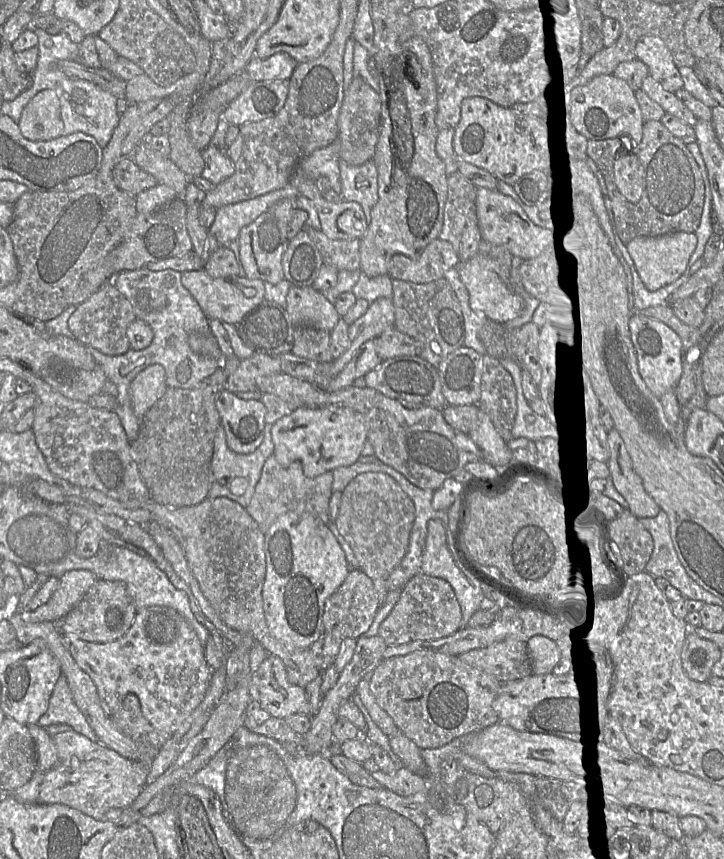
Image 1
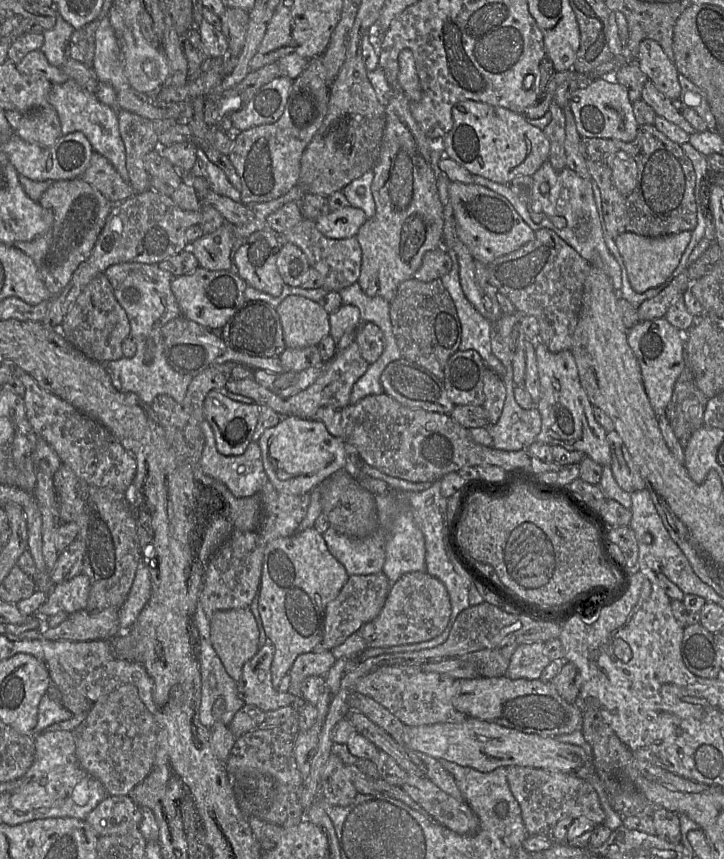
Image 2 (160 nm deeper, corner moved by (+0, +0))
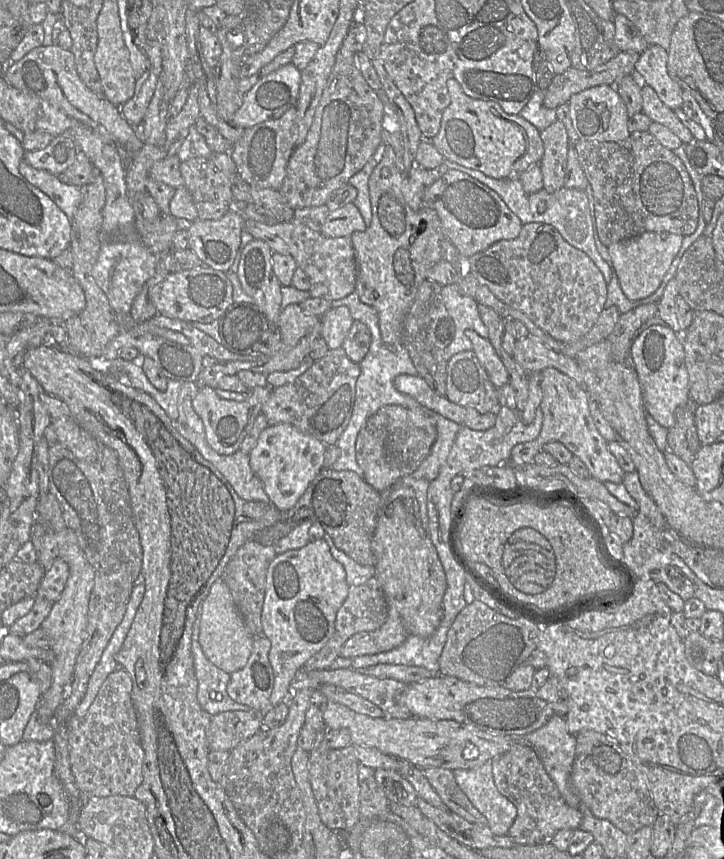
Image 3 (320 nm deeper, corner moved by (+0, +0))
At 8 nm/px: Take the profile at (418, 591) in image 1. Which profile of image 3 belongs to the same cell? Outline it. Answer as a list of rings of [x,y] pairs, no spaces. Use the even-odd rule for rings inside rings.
[[[388,608],[387,619],[379,629],[351,636],[341,647],[339,656],[353,659],[361,655],[386,652],[401,645],[407,637],[408,633],[398,614]]]

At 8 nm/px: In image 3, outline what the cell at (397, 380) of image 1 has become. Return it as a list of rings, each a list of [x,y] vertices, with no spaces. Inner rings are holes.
[[[400,374],[393,384],[399,392],[413,397],[423,407],[460,425],[463,424],[466,409],[449,401],[446,396],[438,395],[419,375]]]

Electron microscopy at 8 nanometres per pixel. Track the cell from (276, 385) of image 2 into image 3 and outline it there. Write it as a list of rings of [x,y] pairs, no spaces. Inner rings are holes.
[[[269,385],[258,386],[247,392],[247,399],[234,401],[219,397],[210,386],[200,386],[192,399],[192,407],[201,418],[208,445],[217,453],[230,455],[236,453],[243,439],[253,426],[253,422],[261,413],[263,404],[270,396],[272,389]]]

